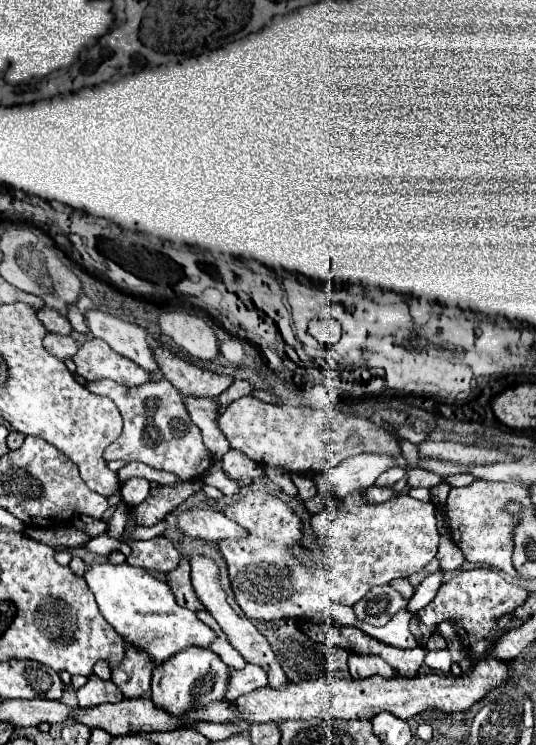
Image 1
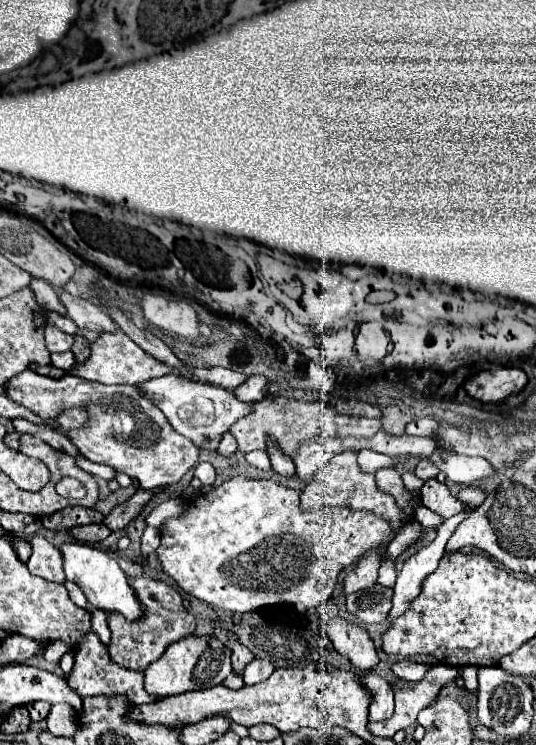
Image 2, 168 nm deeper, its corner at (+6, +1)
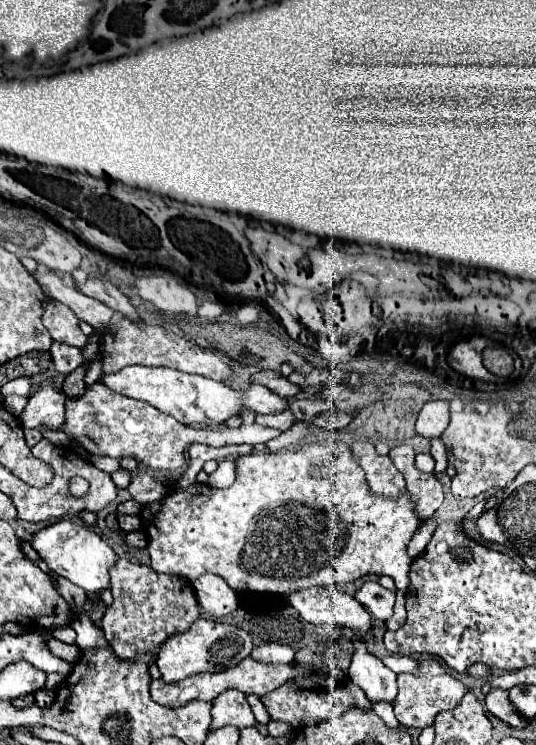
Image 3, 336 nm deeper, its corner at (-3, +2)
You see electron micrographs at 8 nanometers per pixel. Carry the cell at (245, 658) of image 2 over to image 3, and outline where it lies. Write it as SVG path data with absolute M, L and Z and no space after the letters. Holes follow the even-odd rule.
M229 688L225 692L221 692L213 702L211 708L211 728L221 728L221 726L237 726L247 728L251 724L255 724L255 716L245 700L245 694L239 692L237 688Z

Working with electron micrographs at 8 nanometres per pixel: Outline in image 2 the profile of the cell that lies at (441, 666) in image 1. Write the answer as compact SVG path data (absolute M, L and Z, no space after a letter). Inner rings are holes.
M404 659L391 667L396 676L406 681L420 681L426 671L430 669L430 665L422 665L422 663L416 663Z

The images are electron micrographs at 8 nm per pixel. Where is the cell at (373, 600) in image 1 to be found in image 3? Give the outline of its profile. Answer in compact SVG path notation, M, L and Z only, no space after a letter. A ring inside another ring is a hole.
M365 582L357 594L355 600L377 620L387 620L393 614L395 604L395 592L385 590L379 582Z

